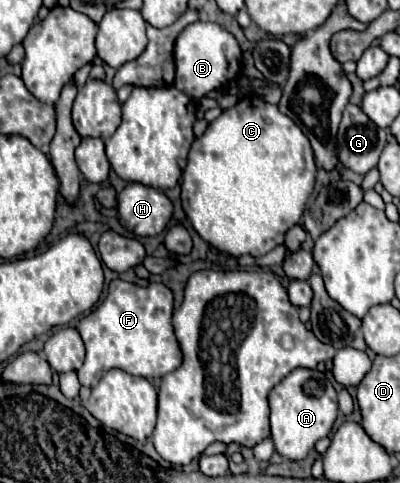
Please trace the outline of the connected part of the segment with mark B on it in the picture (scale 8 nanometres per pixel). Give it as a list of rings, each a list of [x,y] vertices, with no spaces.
[[[196,21],[178,35],[176,47],[174,47],[174,59],[176,59],[174,87],[180,91],[186,91],[186,95],[192,99],[200,99],[206,93],[222,87],[224,83],[228,83],[232,77],[240,73],[242,51],[236,37],[224,27],[220,27],[218,23]]]

